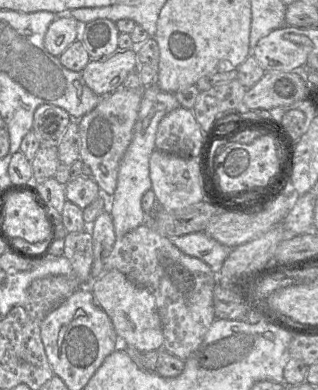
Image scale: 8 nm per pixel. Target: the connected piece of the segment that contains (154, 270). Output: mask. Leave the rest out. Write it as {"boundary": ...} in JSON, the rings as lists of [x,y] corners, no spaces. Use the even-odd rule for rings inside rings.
{"boundary":[[[144,223],[116,241],[109,255],[103,258],[104,272],[112,269],[125,274],[131,281],[147,289],[155,298],[162,333],[163,349],[185,361],[201,344],[211,324],[216,319],[213,306],[213,289],[218,283],[218,275],[202,260],[180,251],[172,239],[163,236]]]}

